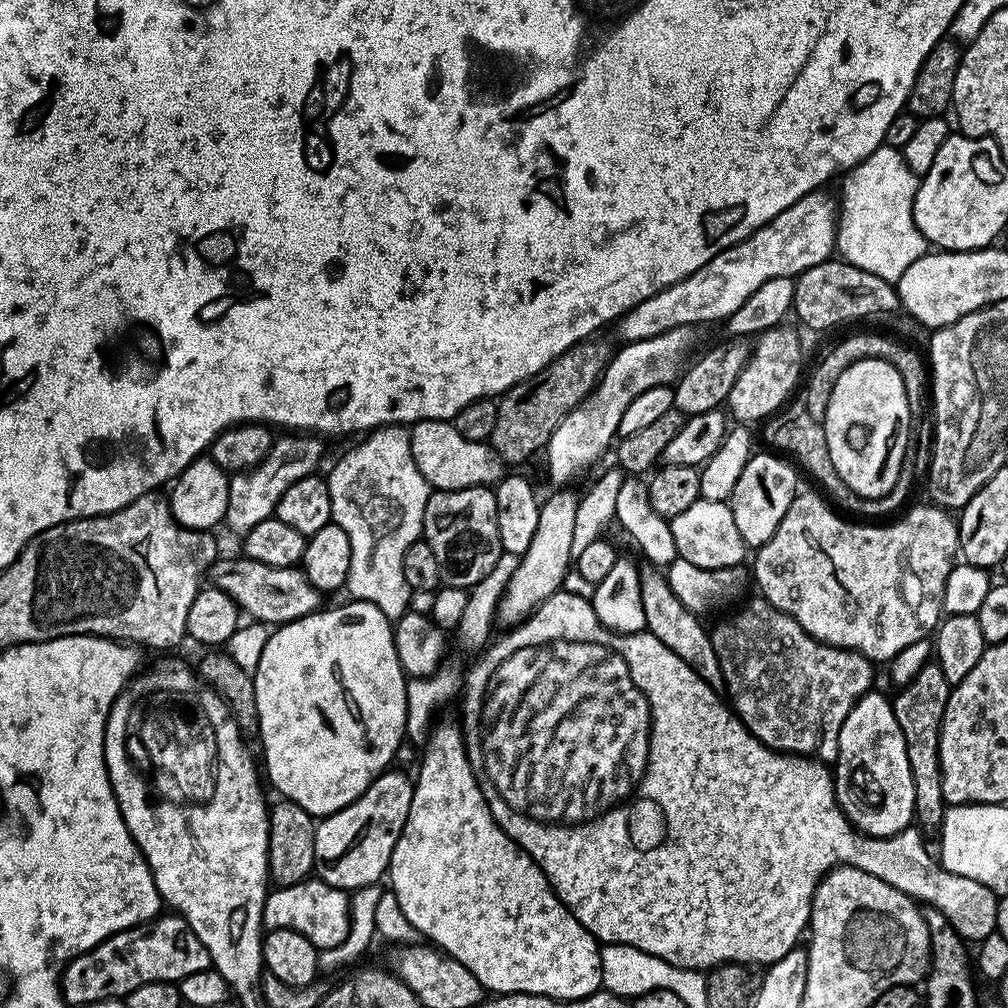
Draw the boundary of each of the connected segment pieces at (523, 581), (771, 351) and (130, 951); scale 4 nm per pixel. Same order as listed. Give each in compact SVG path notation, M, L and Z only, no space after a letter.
M556 490L548 501L545 499L541 503L534 542L530 542L530 550L526 550L520 557L520 565L505 586L496 606L495 619L499 623L508 624L507 626L519 625L539 608L543 600L561 591L564 578L568 575L574 560L571 554L571 542L574 535L574 516L580 502L577 493L564 491L568 490Z
M786 324L780 325L760 333L755 339L748 361L731 387L726 401L737 423L763 421L778 412L790 398L788 396L800 376L802 344L797 332L788 327Z
M179 914L161 915L125 932L116 932L109 940L103 940L89 952L75 956L64 968L60 977L60 991L70 1006L83 1006L86 1002L126 998L138 986L146 982L170 980L178 982L198 970L210 967L212 959L198 942L198 934L190 930L183 916Z

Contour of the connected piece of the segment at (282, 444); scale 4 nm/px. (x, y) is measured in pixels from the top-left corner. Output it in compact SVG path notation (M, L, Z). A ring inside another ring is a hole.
M280 434L273 439L270 454L251 472L237 472L228 477L228 505L224 524L232 532L243 534L254 530L258 522L273 519L276 507L294 482L313 475L324 456L325 441L316 434Z

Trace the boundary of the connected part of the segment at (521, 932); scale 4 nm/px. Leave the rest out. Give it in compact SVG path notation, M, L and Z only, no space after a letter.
M444 720L440 725L437 723L429 731L422 751L424 751L424 757L420 760L420 777L417 775L414 780L410 814L402 826L402 834L394 846L394 854L390 858L386 873L386 880L392 883L390 892L396 896L398 906L401 907L402 914L406 916L406 921L410 922L410 926L417 928L425 941L431 942L447 956L453 956L458 962L462 962L462 966L466 966L466 970L470 970L470 974L474 974L474 978L478 978L480 985L489 993L521 992L522 994L534 994L535 996L548 996L551 1000L567 1002L581 1000L601 991L601 945L591 932L586 931L576 921L575 914L564 905L564 901L556 896L556 891L552 889L552 883L548 880L548 875L530 858L530 854L526 854L521 845L505 831L505 825L492 817L493 805L490 803L489 797L482 794L480 781L472 773L472 767L468 761L468 752L464 748L464 734L461 725L457 721L455 724L452 720Z

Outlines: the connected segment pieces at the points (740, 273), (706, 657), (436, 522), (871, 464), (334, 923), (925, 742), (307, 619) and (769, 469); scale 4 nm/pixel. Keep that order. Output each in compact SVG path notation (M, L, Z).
M817 190L794 202L769 224L762 225L757 232L742 242L722 250L706 266L694 270L686 278L674 282L669 288L655 292L650 298L638 302L618 321L621 341L654 338L666 330L678 326L692 328L696 324L708 324L711 320L727 321L770 278L797 277L829 259L836 248L838 221L837 201L827 196L827 191Z
M647 562L639 565L640 585L642 586L642 610L646 614L647 635L658 638L668 652L678 654L700 680L706 681L710 687L717 690L724 688L724 675L718 662L718 654L714 654L714 646L709 629L697 613L686 610L682 602L678 602L678 594L670 590L667 575L657 565Z
M488 486L433 491L426 502L422 539L438 558L441 581L450 587L472 589L493 570L502 553L495 491Z
M875 358L853 360L849 368L842 370L842 374L838 374L838 378L834 382L834 390L830 394L830 402L824 405L822 423L824 425L824 433L826 434L826 446L830 450L830 462L834 462L834 470L838 470L842 482L846 482L846 486L850 486L850 490L854 490L857 496L865 496L868 500L876 500L879 496L884 496L894 487L898 482L898 474L902 470L902 462L910 451L912 411L906 398L904 379L900 376L900 372L892 365L890 360L878 360Z
M309 878L285 888L273 887L264 899L264 928L298 930L317 950L333 948L341 944L350 930L349 899L345 889L330 886L319 878Z
M935 662L923 664L914 674L909 684L899 689L897 696L891 697L894 718L902 726L902 738L906 738L906 758L910 758L910 774L914 778L914 820L925 833L939 833L944 825L944 795L942 794L942 774L940 773L940 731L946 714L946 702L950 698L953 685L942 674Z
M349 599L348 604L340 604L337 608L325 607L323 610L311 612L301 620L292 620L288 624L279 625L269 635L266 642L266 650L262 650L262 658L258 658L258 666L252 677L254 682L254 694L258 702L258 737L260 744L264 747L264 760L262 756L262 768L266 773L266 780L269 780L274 787L280 791L279 795L285 800L302 806L314 818L323 818L350 806L364 793L365 790L376 781L376 777L389 767L392 755L400 748L400 740L405 739L404 723L406 722L406 673L400 667L400 659L396 653L396 637L394 635L393 621L365 600Z
M767 451L758 452L752 454L746 462L745 469L742 470L738 482L734 485L730 499L734 522L738 525L738 534L742 534L745 545L752 550L770 542L774 530L778 530L782 518L786 518L786 510L790 510L798 494L797 469L783 455L769 454Z

